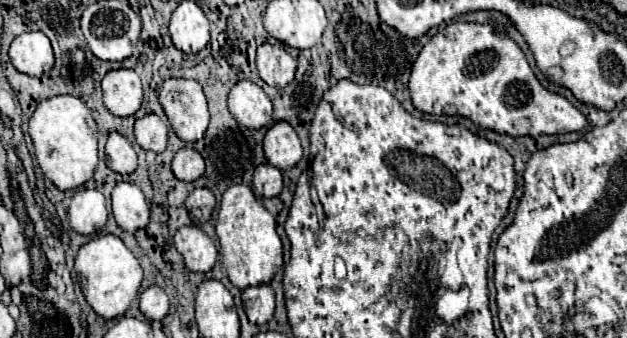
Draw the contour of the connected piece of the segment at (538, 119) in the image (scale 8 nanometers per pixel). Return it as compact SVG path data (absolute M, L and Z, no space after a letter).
M454 22L440 30L420 50L410 70L408 92L412 104L428 114L458 114L470 118L474 124L508 136L542 136L542 134L568 134L578 132L586 126L584 114L570 104L564 96L550 94L540 86L534 72L530 70L524 52L506 36L496 34L488 24Z

